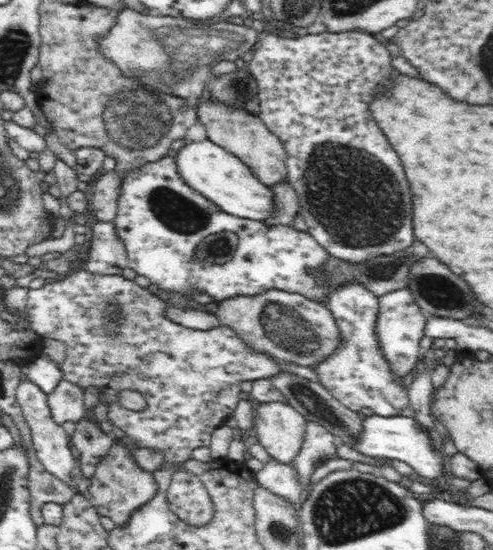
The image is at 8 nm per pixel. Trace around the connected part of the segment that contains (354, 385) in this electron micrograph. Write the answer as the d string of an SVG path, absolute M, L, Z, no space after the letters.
M357 280L339 285L326 306L339 327L340 344L313 369L321 384L348 409L359 412L361 408L371 408L377 416L399 416L401 410L410 408L408 388L391 378L391 365L383 362L383 354L379 354L379 346L375 346L375 314L378 314L379 304L380 298Z

